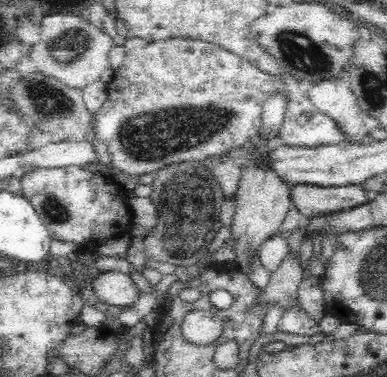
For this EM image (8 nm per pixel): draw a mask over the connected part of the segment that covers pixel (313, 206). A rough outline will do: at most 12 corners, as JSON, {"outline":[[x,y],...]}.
{"outline":[[359,185],[290,186],[292,206],[303,218],[358,207]]}

